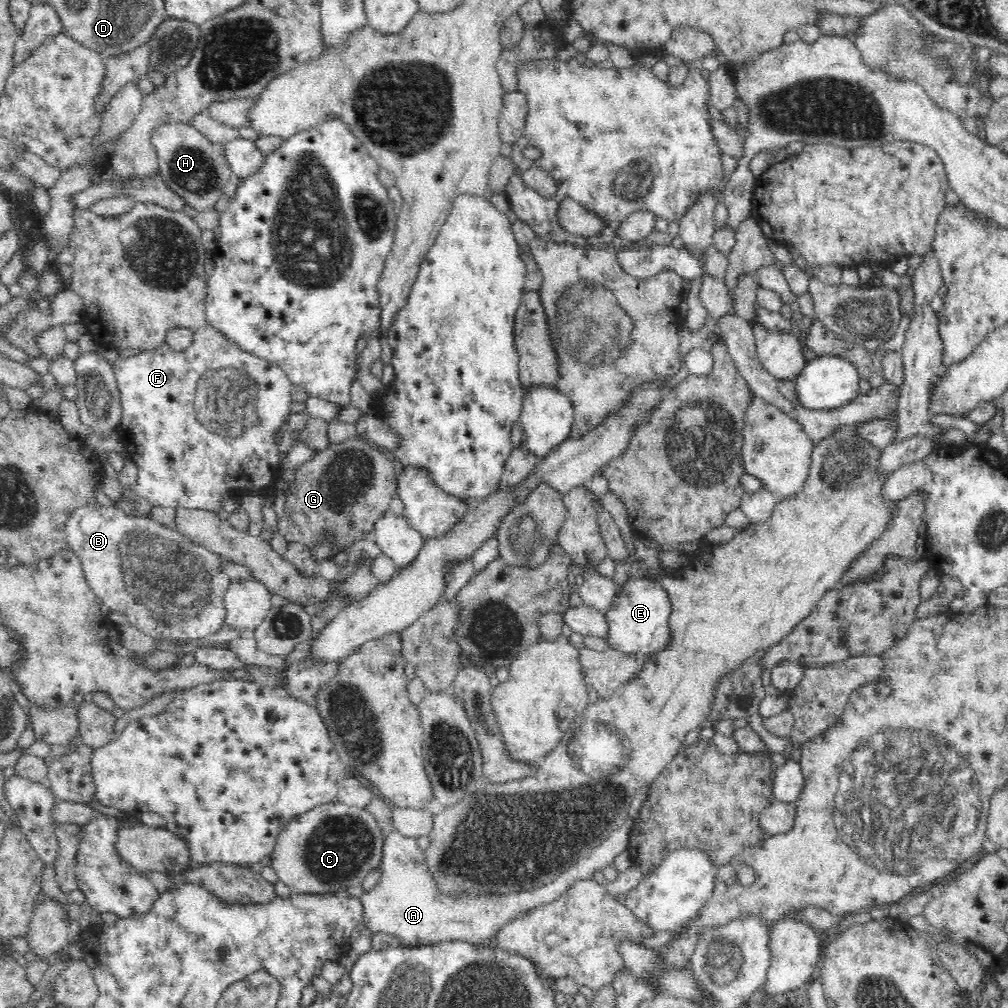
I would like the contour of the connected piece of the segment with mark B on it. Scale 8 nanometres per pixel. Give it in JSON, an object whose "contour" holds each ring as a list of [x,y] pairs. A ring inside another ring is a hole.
{"contour":[[[98,503],[76,509],[67,520],[65,529],[67,532],[67,544],[71,551],[80,557],[87,581],[91,589],[99,597],[106,610],[123,611],[132,606],[134,600],[130,596],[124,582],[124,570],[122,570],[122,556],[120,556],[120,544],[128,538],[128,530],[124,530],[124,522],[130,522],[126,513],[111,504],[101,506]]]}

